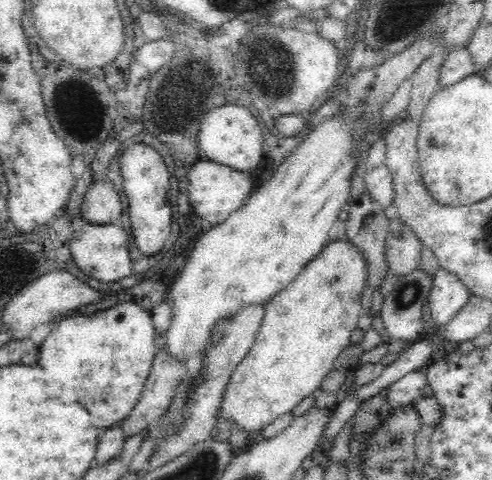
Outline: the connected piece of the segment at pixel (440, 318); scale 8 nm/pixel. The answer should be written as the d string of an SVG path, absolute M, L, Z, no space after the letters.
M440 267L433 276L432 288L426 300L431 312L430 326L443 329L471 295L458 276Z

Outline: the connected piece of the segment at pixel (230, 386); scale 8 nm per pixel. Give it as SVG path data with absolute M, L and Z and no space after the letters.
M344 237L331 240L322 252L306 263L302 272L286 288L269 298L264 306L262 326L257 332L254 345L244 360L234 368L226 384L218 419L228 418L233 421L232 428L240 426L249 434L262 430L273 418L291 412L300 401L312 395L332 370L338 354L350 344L350 332L357 328L357 320L361 315L362 290L367 276L368 269L362 253Z

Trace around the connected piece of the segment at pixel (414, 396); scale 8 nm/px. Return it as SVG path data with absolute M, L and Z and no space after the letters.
M420 369L404 374L402 378L384 390L386 402L396 410L400 406L413 404L423 395L423 388L427 384L427 373Z

